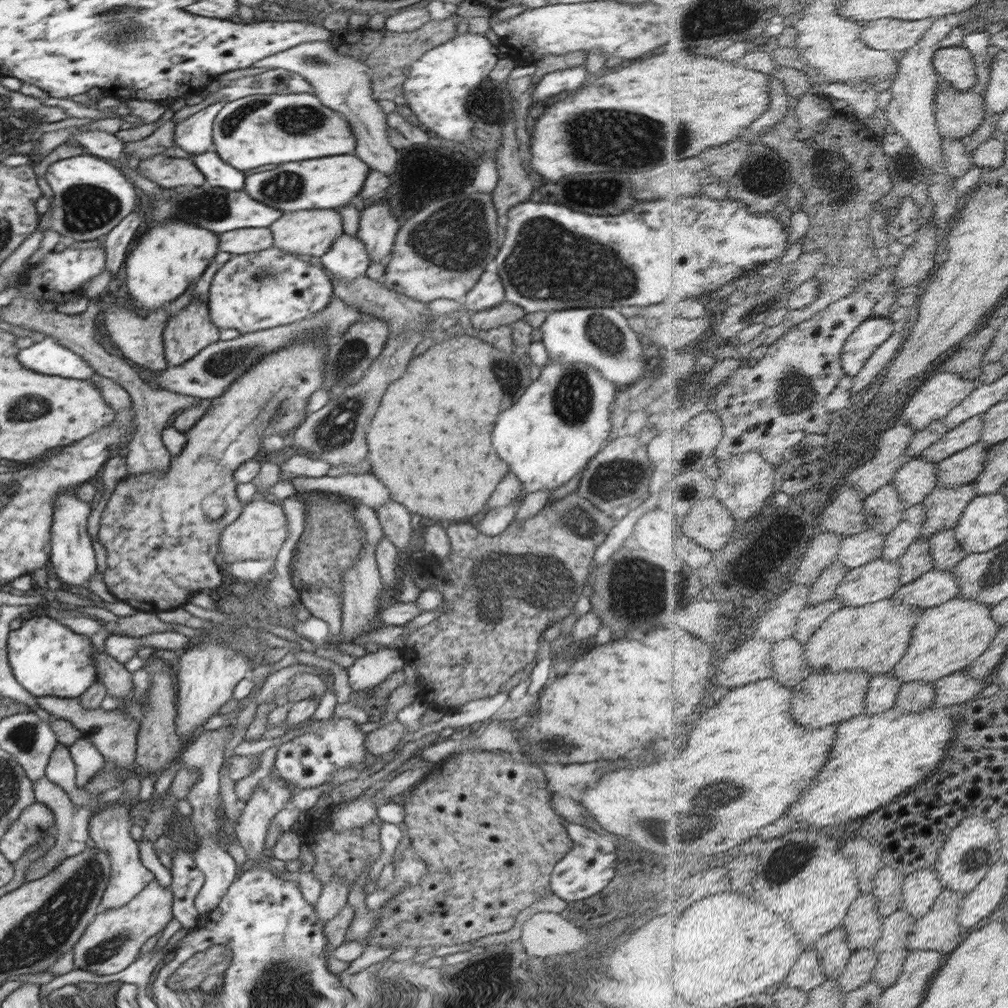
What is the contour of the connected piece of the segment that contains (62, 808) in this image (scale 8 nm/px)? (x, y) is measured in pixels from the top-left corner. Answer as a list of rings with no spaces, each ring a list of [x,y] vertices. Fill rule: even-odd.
[[[44,776],[39,778],[36,783],[33,783],[33,791],[35,792],[35,800],[43,802],[54,814],[56,838],[54,840],[54,846],[51,846],[46,856],[32,862],[28,870],[26,870],[26,873],[24,874],[26,883],[32,882],[32,880],[47,878],[59,865],[65,864],[69,859],[80,855],[80,853],[86,850],[86,841],[89,838],[88,819],[94,814],[93,808],[95,808],[97,802],[100,803],[100,801],[94,800],[94,802],[91,801],[84,806],[75,806],[63,788],[52,783]]]

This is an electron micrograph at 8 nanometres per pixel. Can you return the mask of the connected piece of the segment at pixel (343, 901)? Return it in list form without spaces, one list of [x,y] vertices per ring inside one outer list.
[[[344,877],[332,878],[330,883],[322,884],[320,897],[315,904],[319,922],[323,922],[325,926],[342,909],[348,907],[347,899],[350,889],[350,885],[345,882]]]

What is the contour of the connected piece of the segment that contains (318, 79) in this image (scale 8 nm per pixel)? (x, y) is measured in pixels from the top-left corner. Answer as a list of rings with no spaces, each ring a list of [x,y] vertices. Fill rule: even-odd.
[[[331,40],[302,42],[277,55],[263,58],[253,64],[256,68],[290,70],[302,76],[316,90],[317,97],[332,110],[338,111],[347,119],[357,145],[354,152],[371,170],[387,174],[390,178],[396,172],[398,149],[388,141],[386,132],[387,115],[377,101],[372,99],[369,66],[358,57],[342,55],[333,47]]]

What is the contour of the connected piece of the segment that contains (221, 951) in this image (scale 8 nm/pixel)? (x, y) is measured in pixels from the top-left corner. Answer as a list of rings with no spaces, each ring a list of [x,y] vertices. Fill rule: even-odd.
[[[214,944],[193,954],[166,980],[174,991],[201,989],[206,996],[216,996],[222,991],[224,977],[233,957],[229,944]]]

